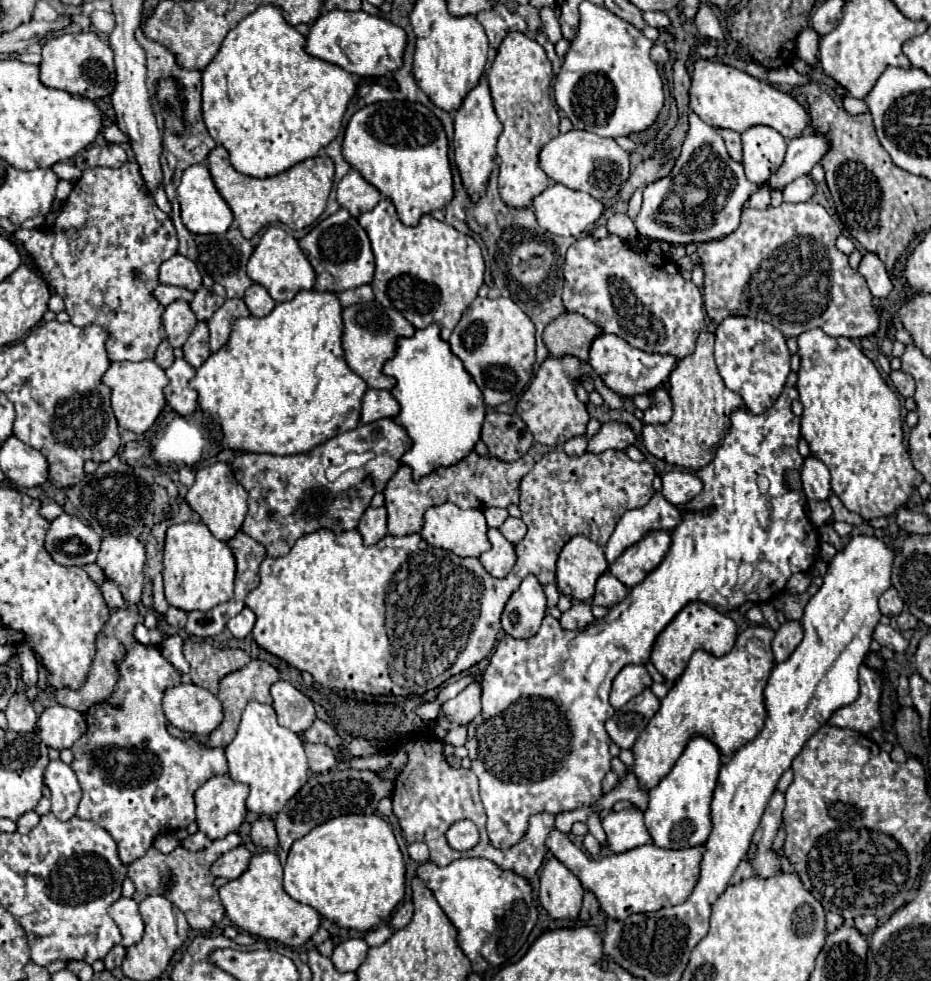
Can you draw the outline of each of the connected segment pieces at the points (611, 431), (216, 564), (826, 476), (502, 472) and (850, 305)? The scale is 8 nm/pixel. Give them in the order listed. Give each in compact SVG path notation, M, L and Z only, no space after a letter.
M606 422L606 424L602 424L600 432L588 440L588 452L600 454L610 448L624 450L630 444L634 444L634 432L626 424Z
M184 522L170 526L164 542L164 592L170 606L192 612L210 610L234 594L236 558L226 542L212 536L208 526Z
M810 456L804 460L802 466L802 486L808 500L828 500L832 494L830 488L830 470L818 458Z
M472 450L460 462L452 466L440 466L432 474L420 478L418 482L412 478L410 466L400 466L400 470L388 480L384 488L386 510L388 510L388 534L406 536L422 530L424 512L430 506L438 506L444 502L454 502L460 508L476 508L486 510L490 506L508 508L510 504L518 504L518 486L524 474L534 468L534 458L526 454L516 462L504 462L496 456L480 456Z
M808 200L808 202L800 202L800 204L788 204L788 202L782 202L778 208L766 208L766 210L752 210L752 208L746 208L742 212L742 220L740 220L740 226L720 238L720 240L712 240L712 242L704 242L704 244L698 244L698 254L700 254L700 260L702 260L702 268L704 268L704 308L708 312L708 316L714 320L714 322L720 322L720 318L726 318L728 314L748 314L752 318L760 318L764 322L772 322L772 326L776 326L778 330L782 330L782 334L788 338L788 336L798 336L802 334L804 330L812 330L812 328L822 328L828 336L846 336L846 338L864 338L864 336L870 336L878 330L878 314L872 306L872 294L866 286L866 280L864 276L858 272L858 270L852 270L848 266L848 256L840 254L840 250L836 250L834 242L836 238L842 234L840 226L830 218L830 214L824 210L824 206Z

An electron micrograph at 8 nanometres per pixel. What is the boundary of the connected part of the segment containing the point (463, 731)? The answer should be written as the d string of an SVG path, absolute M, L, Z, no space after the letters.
M460 725L448 732L445 736L445 741L455 745L462 746L467 741L467 728L463 725Z

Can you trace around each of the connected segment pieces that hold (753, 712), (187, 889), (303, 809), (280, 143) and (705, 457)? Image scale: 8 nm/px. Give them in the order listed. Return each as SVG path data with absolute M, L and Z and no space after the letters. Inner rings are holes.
M750 626L738 636L736 646L722 658L714 658L704 650L696 650L692 654L688 668L662 700L662 708L632 746L634 766L630 772L638 778L642 790L652 790L672 770L688 742L696 736L716 744L722 756L732 756L738 748L760 734L766 718L762 690L774 668L770 648L772 638L774 632L768 626ZM748 640L762 642L766 652L762 656L754 656L748 650Z
M234 832L234 834L228 834L228 838L214 840L208 850L200 850L200 852L190 852L190 850L178 846L174 852L162 854L160 850L156 850L152 846L142 858L134 860L132 864L128 864L128 876L136 884L134 900L142 902L146 896L162 894L162 896L170 898L172 904L182 910L182 914L186 916L190 928L194 928L194 930L208 930L208 928L212 928L216 922L222 920L224 906L222 906L222 902L218 898L218 890L214 888L216 876L212 874L210 866L222 854L226 854L228 850L240 846L240 842L242 842L240 834Z
M334 768L326 774L314 774L310 780L298 790L294 798L276 814L276 832L280 840L280 848L284 852L290 850L292 842L306 836L318 824L324 824L330 818L346 816L346 814L374 814L378 810L378 802L384 796L392 796L394 784L382 778L376 778L372 770L356 772L356 770L340 770Z
M270 4L260 6L230 30L216 58L202 72L206 128L216 144L220 142L228 150L232 166L240 174L254 178L276 176L306 158L314 158L320 148L328 146L342 128L342 116L354 92L354 76L340 66L306 54L306 38L284 20L280 8Z
M702 332L696 340L696 350L676 362L676 368L668 376L670 382L670 398L674 402L674 414L666 424L644 424L642 426L642 444L644 448L674 466L686 470L700 470L712 462L716 454L716 446L722 442L730 428L732 410L744 404L742 396L728 390L718 374L714 362L714 334Z

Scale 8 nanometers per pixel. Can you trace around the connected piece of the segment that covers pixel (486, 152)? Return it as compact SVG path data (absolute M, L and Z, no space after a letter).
M486 74L480 76L478 84L464 96L462 106L454 112L454 162L460 170L462 182L468 188L472 198L478 198L484 192L488 174L496 166L496 142L502 134L502 124L494 112L490 86Z

